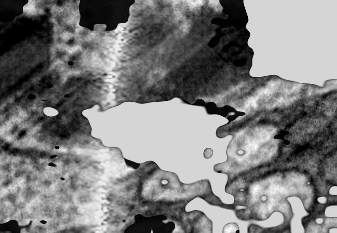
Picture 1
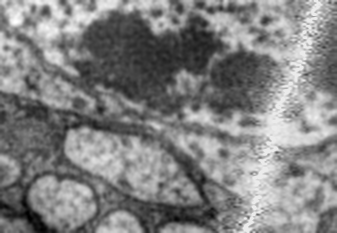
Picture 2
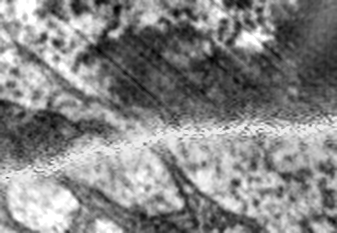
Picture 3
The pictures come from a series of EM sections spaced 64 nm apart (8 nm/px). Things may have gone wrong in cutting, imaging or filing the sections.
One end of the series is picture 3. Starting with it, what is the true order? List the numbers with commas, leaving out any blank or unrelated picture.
3, 1, 2

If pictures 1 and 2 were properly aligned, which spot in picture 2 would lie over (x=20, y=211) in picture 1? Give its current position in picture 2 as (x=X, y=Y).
(x=310, y=207)

